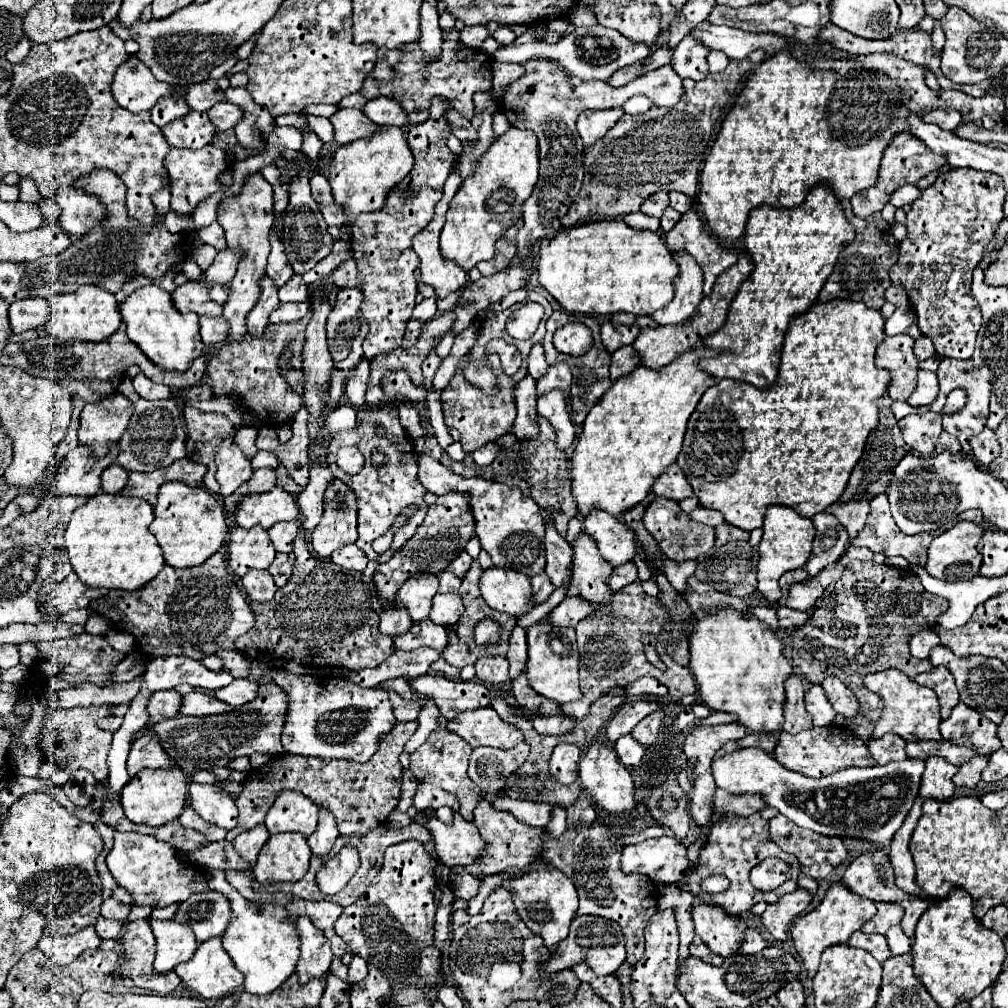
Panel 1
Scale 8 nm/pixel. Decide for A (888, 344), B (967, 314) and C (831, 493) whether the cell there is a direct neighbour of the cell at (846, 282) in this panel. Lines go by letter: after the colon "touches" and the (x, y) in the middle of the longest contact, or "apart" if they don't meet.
A: apart
B: touches (894, 264)
C: touches (849, 300)

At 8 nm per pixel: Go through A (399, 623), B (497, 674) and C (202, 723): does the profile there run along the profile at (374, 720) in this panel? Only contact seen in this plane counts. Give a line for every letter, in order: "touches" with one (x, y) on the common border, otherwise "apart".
A: apart
B: apart
C: touches (284, 710)

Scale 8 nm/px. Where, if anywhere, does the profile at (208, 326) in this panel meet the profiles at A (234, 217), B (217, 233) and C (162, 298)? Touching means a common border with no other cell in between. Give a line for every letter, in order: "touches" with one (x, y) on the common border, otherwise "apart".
A: touches (228, 326)
B: apart
C: touches (200, 334)

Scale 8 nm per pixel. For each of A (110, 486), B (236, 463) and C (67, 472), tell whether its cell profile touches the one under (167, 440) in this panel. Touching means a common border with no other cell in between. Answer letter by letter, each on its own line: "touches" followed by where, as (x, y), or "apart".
A: touches (122, 466)
B: apart
C: touches (118, 452)

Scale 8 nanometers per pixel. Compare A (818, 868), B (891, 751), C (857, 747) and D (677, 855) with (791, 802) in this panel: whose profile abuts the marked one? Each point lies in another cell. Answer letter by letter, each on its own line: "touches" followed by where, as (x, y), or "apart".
A: touches (808, 828)
B: touches (891, 761)
C: touches (819, 777)
D: apart

